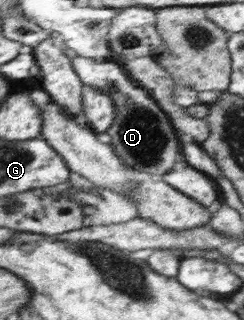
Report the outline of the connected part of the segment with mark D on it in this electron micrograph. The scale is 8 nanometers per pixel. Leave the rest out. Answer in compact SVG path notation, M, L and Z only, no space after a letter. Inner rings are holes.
M68 52L67 56L83 86L89 85L109 95L109 99L113 101L115 118L106 133L111 137L109 143L111 143L113 153L123 165L130 171L135 169L149 175L162 175L171 170L177 161L183 160L179 152L177 131L172 126L170 118L150 97L146 89L132 81L121 63L109 61L95 63L93 59L77 57L72 52Z

